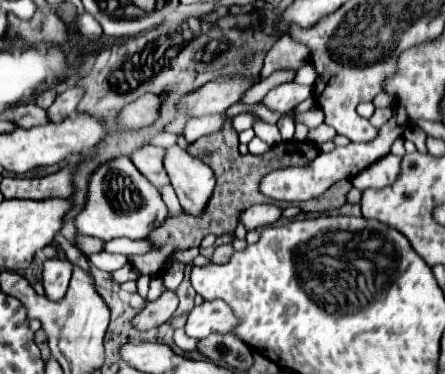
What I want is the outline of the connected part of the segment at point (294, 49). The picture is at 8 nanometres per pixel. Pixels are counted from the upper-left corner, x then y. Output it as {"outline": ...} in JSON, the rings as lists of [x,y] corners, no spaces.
{"outline":[[[291,36],[279,38],[277,44],[265,56],[265,64],[259,72],[259,80],[265,80],[267,76],[271,76],[275,70],[281,70],[281,68],[297,70],[307,62],[307,58],[309,58],[307,46],[293,42]]]}

